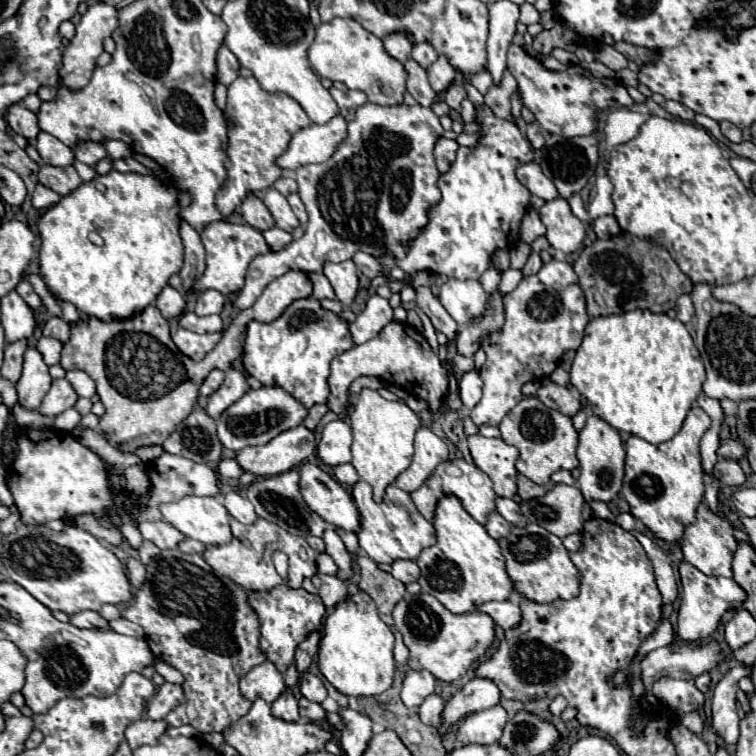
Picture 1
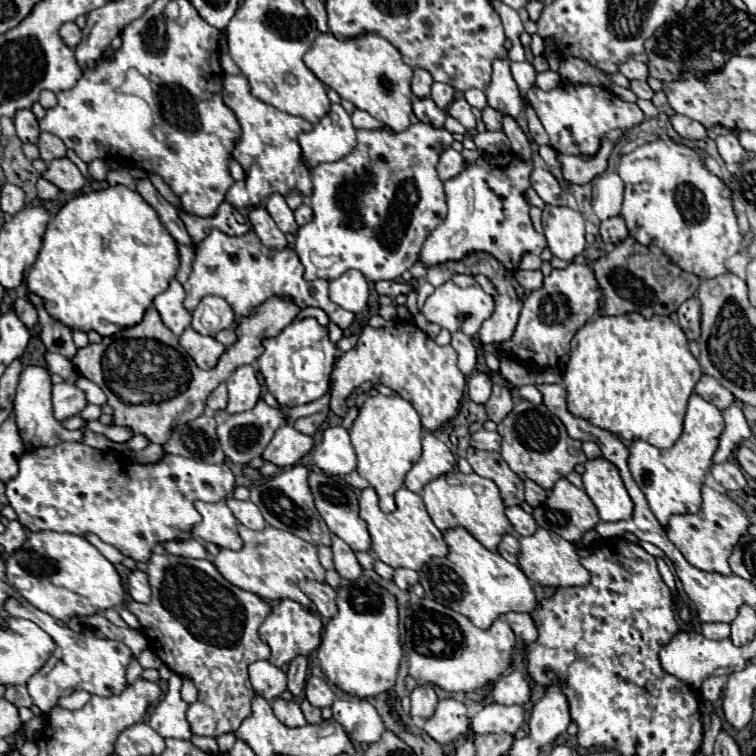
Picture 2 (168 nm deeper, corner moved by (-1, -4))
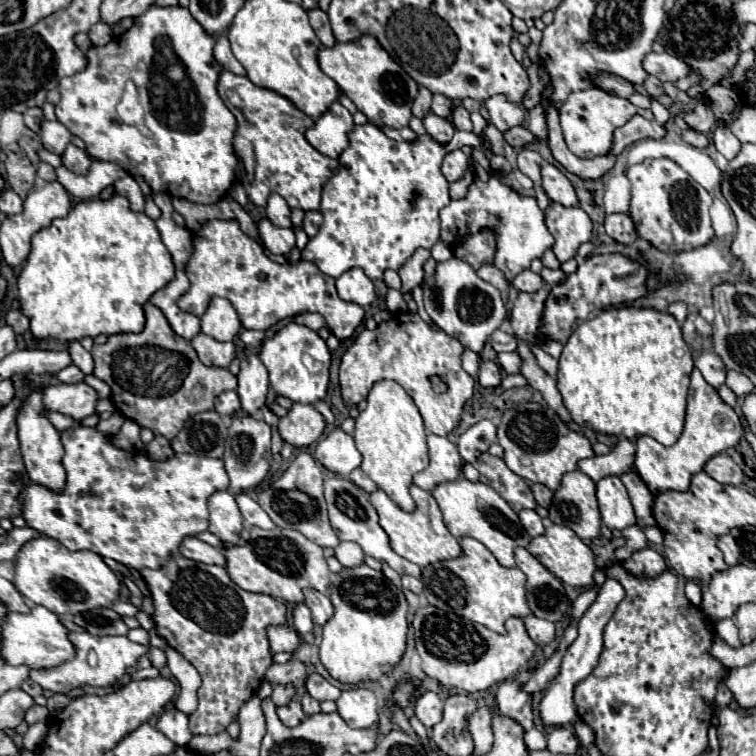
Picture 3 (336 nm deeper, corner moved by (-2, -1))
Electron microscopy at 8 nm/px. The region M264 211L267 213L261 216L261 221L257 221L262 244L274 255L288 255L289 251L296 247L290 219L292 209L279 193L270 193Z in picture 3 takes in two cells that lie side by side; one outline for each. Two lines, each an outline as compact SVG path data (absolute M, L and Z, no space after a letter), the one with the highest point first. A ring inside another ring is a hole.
M270 193L267 205L264 207L264 217L269 219L275 227L292 228L290 219L292 209L279 193Z
M258 219L259 235L265 248L274 255L286 256L295 246L295 233L292 228L275 227L269 219Z

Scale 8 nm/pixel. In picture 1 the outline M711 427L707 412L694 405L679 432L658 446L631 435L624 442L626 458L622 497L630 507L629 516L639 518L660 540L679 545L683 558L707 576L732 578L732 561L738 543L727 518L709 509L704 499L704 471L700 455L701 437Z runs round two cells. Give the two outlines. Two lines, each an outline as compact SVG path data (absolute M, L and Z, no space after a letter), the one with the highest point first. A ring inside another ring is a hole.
M694 405L679 432L658 446L631 435L624 442L626 458L622 497L630 507L629 516L639 518L641 526L647 527L660 540L678 543L688 524L695 522L696 510L704 499L704 471L700 455L701 437L711 427L707 412Z
M703 499L696 510L695 522L688 524L683 531L681 540L678 541L679 548L683 552L683 558L689 564L695 566L697 570L707 574L707 576L724 576L732 578L732 561L738 543L733 536L733 526L727 518L709 509L707 501Z

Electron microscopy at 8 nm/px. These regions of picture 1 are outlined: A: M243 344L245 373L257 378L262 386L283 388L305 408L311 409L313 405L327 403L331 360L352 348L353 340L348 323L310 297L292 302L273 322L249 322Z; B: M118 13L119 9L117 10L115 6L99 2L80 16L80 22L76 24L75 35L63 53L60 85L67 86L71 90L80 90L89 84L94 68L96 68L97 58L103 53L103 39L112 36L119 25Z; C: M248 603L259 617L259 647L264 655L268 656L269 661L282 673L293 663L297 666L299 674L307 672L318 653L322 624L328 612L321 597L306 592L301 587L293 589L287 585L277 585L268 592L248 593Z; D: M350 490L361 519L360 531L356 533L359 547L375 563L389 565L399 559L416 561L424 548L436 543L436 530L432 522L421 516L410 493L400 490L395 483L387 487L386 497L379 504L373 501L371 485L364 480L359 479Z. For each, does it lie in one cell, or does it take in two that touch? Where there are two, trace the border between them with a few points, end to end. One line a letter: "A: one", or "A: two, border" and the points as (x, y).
A: one
B: one
C: two, border (320, 631), (313, 631), (296, 648), (293, 657), (294, 662)
D: one

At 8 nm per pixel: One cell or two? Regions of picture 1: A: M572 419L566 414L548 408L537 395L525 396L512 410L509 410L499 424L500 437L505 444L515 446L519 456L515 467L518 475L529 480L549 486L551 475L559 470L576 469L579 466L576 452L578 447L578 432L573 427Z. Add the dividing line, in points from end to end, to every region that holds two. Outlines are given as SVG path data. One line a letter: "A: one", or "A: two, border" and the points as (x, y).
A: one

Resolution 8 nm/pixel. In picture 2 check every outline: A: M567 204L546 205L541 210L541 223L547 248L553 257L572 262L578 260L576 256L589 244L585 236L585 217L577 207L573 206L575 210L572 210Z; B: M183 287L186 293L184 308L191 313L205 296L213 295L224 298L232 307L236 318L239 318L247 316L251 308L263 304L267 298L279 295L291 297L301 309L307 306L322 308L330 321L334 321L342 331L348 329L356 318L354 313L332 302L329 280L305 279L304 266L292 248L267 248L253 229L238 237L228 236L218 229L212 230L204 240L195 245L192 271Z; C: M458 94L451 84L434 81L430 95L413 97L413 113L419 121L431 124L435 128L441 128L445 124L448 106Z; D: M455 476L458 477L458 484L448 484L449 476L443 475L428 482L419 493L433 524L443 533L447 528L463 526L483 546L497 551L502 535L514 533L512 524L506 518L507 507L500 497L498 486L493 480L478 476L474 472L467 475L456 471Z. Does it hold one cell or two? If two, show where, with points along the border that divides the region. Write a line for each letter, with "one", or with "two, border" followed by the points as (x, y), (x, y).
A: one
B: one
C: two, border (430, 95), (437, 104), (446, 111)
D: one

